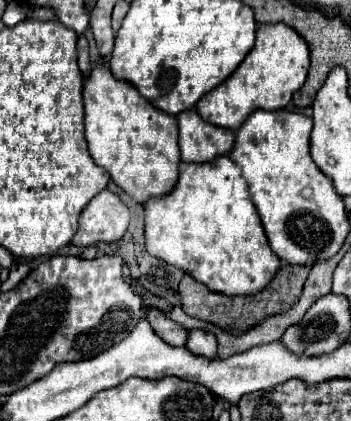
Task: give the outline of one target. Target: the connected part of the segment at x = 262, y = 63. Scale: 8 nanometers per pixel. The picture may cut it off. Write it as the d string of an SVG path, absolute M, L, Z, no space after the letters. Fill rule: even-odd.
M264 24L258 26L256 44L250 54L240 62L240 66L214 90L204 94L196 112L210 124L236 130L246 120L246 116L258 108L278 110L284 108L292 94L304 84L310 66L310 48L294 28L286 24Z

